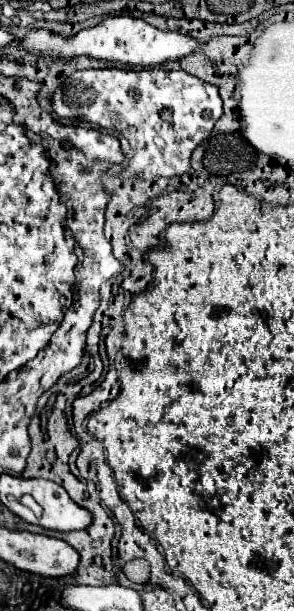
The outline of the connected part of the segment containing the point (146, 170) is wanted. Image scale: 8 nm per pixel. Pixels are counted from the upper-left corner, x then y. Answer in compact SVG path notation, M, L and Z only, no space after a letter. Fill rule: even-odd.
M90 69L72 73L50 97L52 109L60 119L78 117L82 121L98 123L102 129L110 129L122 135L132 147L132 159L118 173L120 179L156 181L158 177L182 177L190 171L190 157L198 145L202 145L214 123L222 117L222 99L218 87L186 73L186 71L164 71L164 69Z

